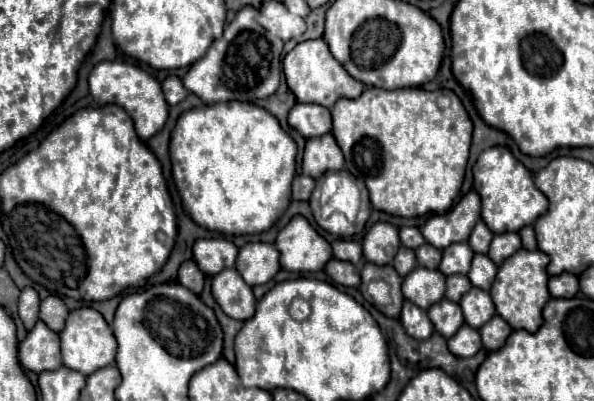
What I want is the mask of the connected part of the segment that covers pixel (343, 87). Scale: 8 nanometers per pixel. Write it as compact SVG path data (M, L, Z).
M312 39L312 41L302 41L298 43L282 61L284 65L284 75L290 91L296 95L298 103L318 103L326 105L328 109L334 107L334 103L342 97L354 99L360 97L364 91L364 85L356 79L352 79L338 61L334 61L328 45L324 39Z

